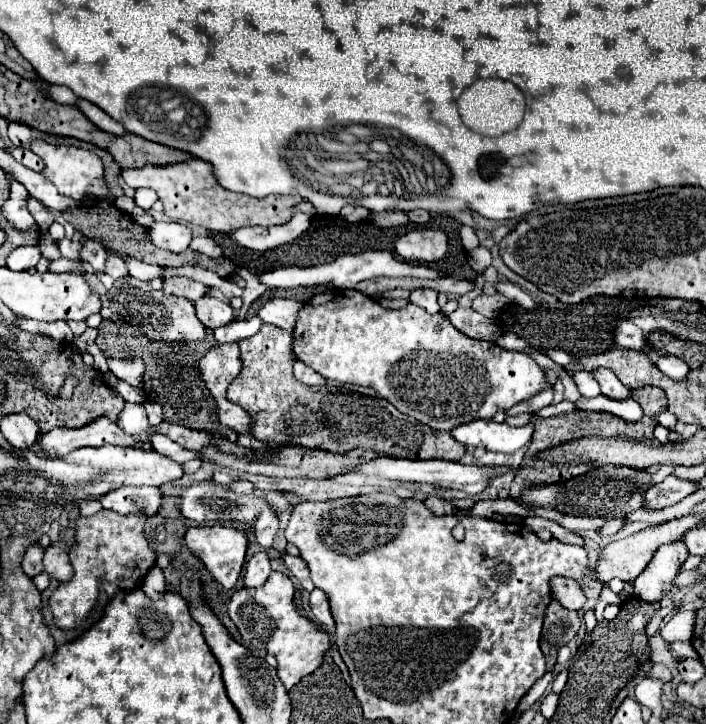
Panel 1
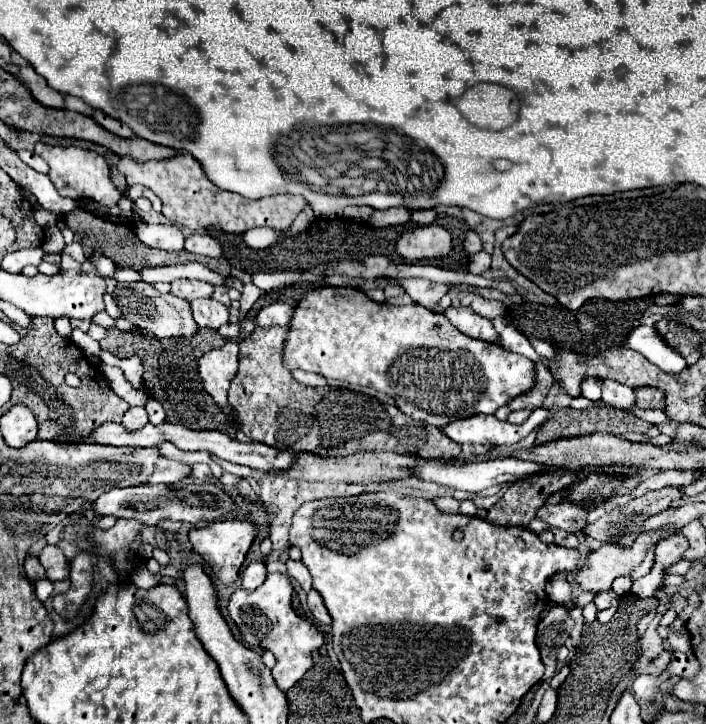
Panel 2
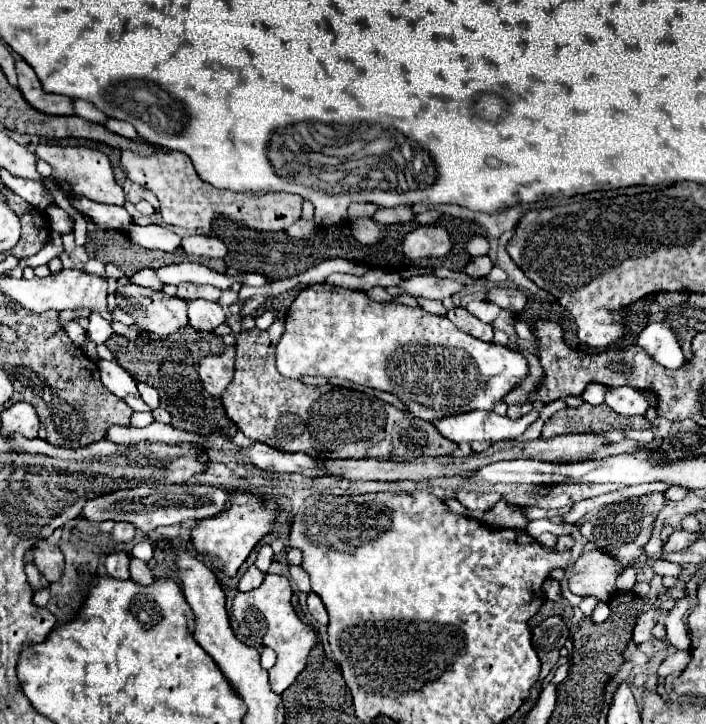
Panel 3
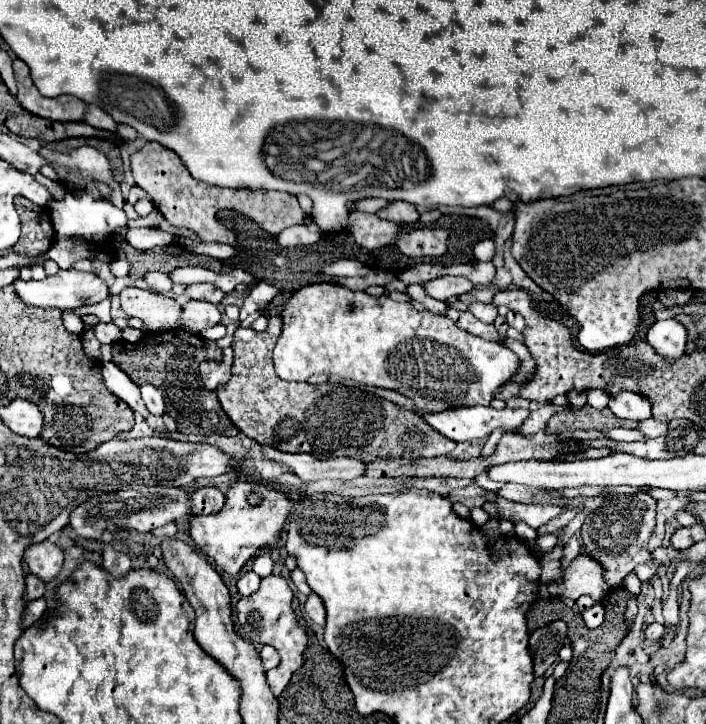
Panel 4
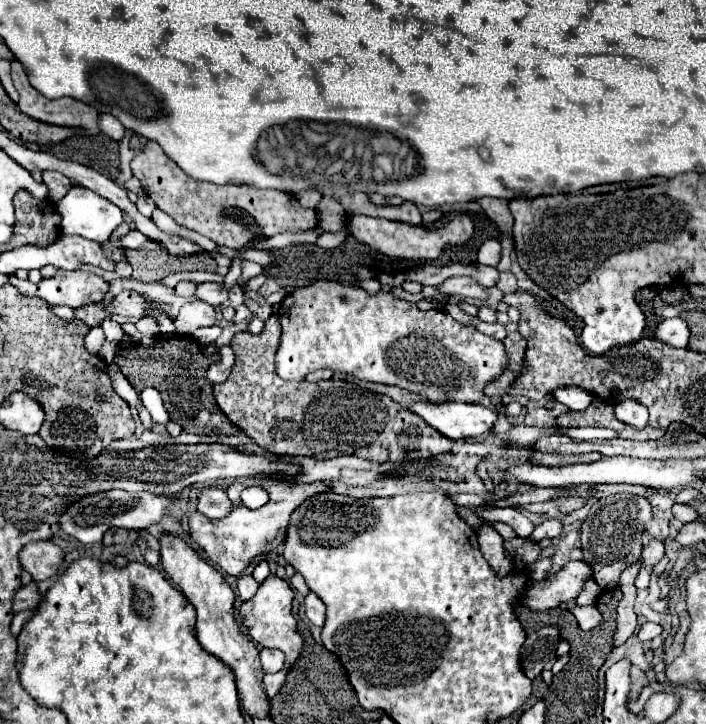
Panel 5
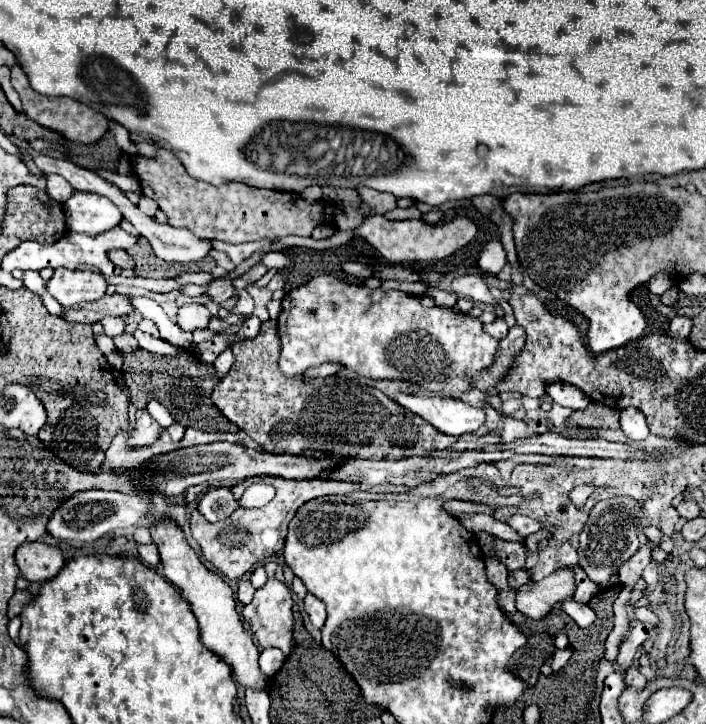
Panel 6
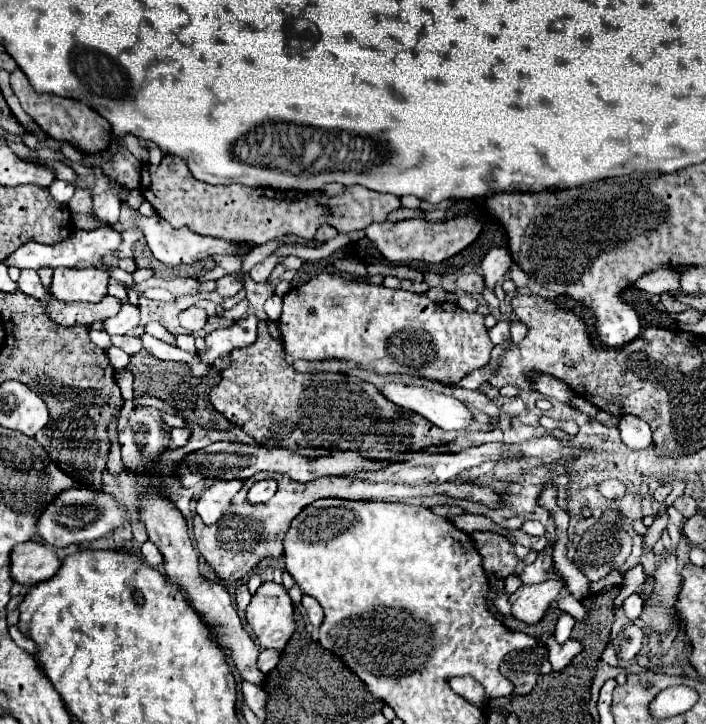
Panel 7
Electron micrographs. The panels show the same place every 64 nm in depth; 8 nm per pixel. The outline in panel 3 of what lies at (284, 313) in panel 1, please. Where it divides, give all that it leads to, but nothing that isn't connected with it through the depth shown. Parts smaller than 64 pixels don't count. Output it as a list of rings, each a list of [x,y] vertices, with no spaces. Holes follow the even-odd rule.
[[[266,310],[264,314],[260,314],[260,316],[256,318],[256,328],[266,330],[276,318],[284,318],[284,312],[278,312],[278,310]]]

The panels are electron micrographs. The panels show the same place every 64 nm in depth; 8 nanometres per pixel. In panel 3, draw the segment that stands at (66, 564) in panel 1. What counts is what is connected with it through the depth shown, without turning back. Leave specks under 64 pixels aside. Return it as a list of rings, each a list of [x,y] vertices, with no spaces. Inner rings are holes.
[[[46,540],[38,542],[34,552],[34,562],[48,582],[56,582],[64,574],[64,556],[56,544],[50,544]]]

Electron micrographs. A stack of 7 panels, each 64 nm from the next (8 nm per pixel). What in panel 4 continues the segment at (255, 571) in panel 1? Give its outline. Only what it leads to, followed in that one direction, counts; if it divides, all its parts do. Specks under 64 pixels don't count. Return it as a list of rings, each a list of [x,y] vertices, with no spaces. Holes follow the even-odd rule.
[[[246,572],[240,580],[238,580],[238,592],[242,596],[250,596],[252,592],[258,590],[258,584],[260,584],[260,576],[256,572]]]

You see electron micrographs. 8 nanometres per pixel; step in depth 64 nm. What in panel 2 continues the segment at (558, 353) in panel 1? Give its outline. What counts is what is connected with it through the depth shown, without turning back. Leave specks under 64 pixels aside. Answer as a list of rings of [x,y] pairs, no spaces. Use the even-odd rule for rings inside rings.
[[[530,338],[530,342],[532,342],[534,350],[536,350],[542,358],[546,358],[546,360],[556,360],[558,350],[556,350],[554,346],[550,346],[548,342],[542,342],[542,340],[532,340],[532,338]]]

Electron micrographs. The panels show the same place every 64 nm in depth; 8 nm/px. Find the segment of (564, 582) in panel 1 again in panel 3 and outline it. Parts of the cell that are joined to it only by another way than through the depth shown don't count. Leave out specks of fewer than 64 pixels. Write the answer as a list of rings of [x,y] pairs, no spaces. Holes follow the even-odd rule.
[[[548,578],[548,580],[544,582],[544,592],[546,592],[546,596],[548,596],[550,600],[560,600],[560,598],[562,598],[562,586],[560,586],[558,580]]]

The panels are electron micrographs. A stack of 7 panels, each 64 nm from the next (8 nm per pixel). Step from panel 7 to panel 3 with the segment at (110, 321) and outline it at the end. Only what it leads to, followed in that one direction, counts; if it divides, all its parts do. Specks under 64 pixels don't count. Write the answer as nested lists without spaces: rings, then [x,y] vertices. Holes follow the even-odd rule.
[[[90,314],[90,326],[88,326],[88,338],[96,344],[102,344],[110,334],[114,334],[114,330],[110,328],[110,324],[100,316],[100,314]]]

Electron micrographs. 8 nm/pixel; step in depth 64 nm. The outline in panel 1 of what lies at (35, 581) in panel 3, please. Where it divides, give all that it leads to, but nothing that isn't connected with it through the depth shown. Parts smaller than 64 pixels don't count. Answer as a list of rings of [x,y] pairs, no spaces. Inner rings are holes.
[[[34,542],[34,544],[30,544],[30,546],[26,548],[26,552],[24,552],[24,556],[22,556],[22,570],[24,570],[30,578],[44,570],[44,568],[42,568],[42,556],[44,556],[44,552],[46,552],[46,550],[44,550],[38,542]]]

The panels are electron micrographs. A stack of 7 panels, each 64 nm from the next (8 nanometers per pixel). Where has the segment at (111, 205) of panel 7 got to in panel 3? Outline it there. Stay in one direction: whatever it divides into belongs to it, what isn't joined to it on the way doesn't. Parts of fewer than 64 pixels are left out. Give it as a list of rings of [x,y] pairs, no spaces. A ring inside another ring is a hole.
[[[76,196],[70,197],[69,201],[74,210],[96,220],[102,228],[120,228],[122,232],[126,232],[128,226],[132,224],[132,218],[124,206],[106,206],[86,197],[76,198]],[[48,206],[46,214],[48,214],[52,230],[56,230],[60,234],[66,234],[66,232],[74,230],[74,218],[66,210],[62,210],[58,206]]]

